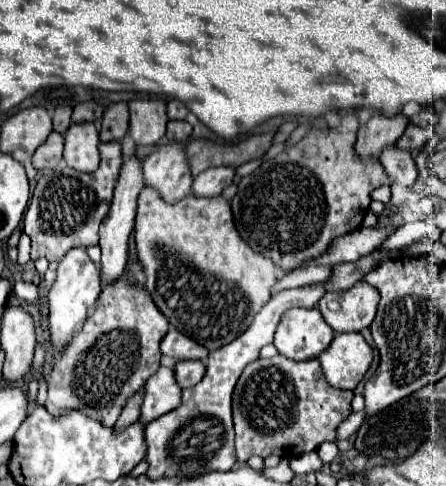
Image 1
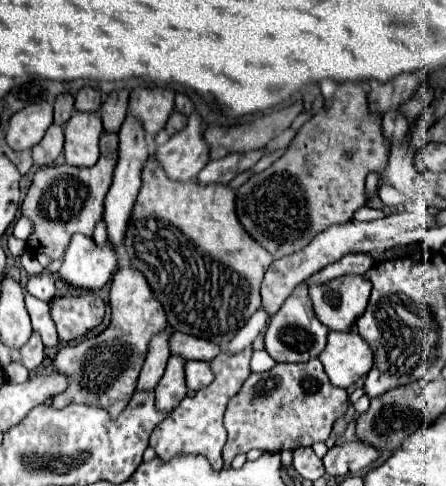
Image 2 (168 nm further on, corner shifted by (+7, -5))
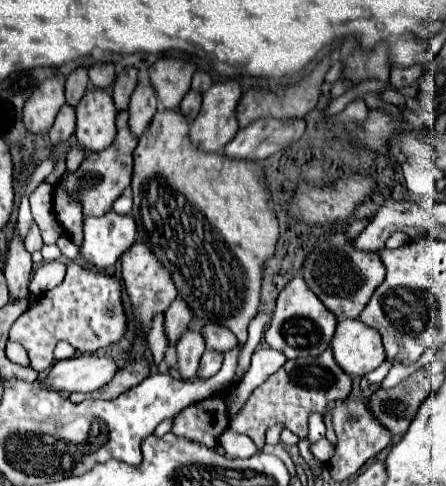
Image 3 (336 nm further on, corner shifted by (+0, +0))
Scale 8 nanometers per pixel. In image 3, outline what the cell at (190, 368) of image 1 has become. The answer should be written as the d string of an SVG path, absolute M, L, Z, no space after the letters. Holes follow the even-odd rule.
M212 349L204 351L204 355L202 355L202 359L200 359L198 377L204 377L204 379L212 377L212 375L220 369L222 359L224 359L224 355L222 355L222 353L216 353L216 351L212 351Z

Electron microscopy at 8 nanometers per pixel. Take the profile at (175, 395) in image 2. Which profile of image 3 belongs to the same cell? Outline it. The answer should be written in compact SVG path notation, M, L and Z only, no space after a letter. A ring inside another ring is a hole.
M188 329L176 343L176 351L178 351L178 371L182 375L182 379L190 379L196 375L200 357L204 353L204 337L200 331L192 331Z

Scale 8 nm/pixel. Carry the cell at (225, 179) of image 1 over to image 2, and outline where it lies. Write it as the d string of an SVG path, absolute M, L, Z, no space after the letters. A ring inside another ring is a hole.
M261 150L247 152L247 154L229 154L221 160L209 162L197 176L199 184L229 184L237 174L251 168L259 158Z

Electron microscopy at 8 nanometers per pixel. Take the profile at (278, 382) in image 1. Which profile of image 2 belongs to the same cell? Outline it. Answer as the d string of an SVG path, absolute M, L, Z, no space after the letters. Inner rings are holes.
M309 360L305 364L275 364L267 372L253 372L225 410L225 428L229 434L223 448L225 466L229 468L237 454L247 454L251 448L281 452L325 442L333 422L341 418L347 408L347 392L329 384L319 360Z

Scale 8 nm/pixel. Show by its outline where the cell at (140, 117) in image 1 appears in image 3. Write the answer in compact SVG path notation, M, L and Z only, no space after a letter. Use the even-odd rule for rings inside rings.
M162 57L150 67L150 81L156 87L158 99L164 109L178 109L182 97L190 89L196 65L192 61Z

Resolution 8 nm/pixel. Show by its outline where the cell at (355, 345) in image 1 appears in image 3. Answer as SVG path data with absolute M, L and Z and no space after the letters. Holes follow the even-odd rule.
M342 319L338 323L332 337L332 351L338 365L348 375L358 377L374 371L386 359L380 333L360 319Z

